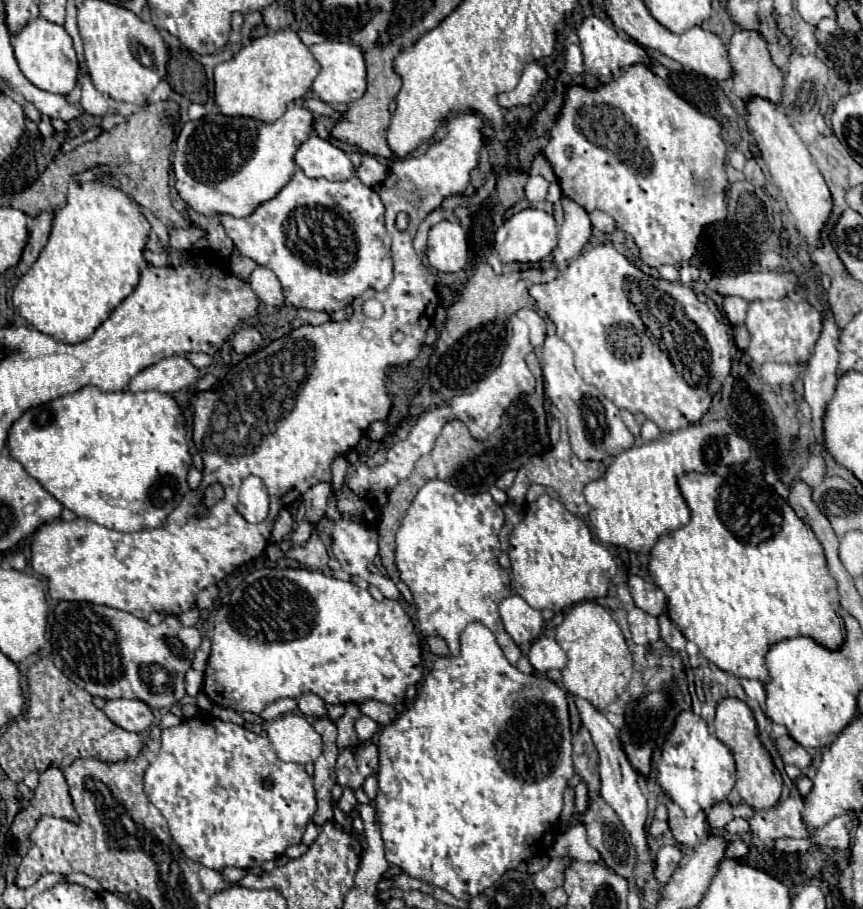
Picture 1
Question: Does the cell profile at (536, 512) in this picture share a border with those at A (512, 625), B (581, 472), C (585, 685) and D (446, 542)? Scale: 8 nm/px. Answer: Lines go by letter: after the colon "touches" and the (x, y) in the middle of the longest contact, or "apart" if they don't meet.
A: touches (526, 601)
B: touches (567, 509)
C: touches (579, 602)
D: touches (510, 581)

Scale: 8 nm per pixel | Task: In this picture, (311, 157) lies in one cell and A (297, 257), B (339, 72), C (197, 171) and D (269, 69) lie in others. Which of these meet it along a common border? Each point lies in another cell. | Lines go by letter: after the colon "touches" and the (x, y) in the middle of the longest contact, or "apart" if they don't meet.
A: touches (322, 177)
B: apart
C: touches (297, 148)
D: apart

